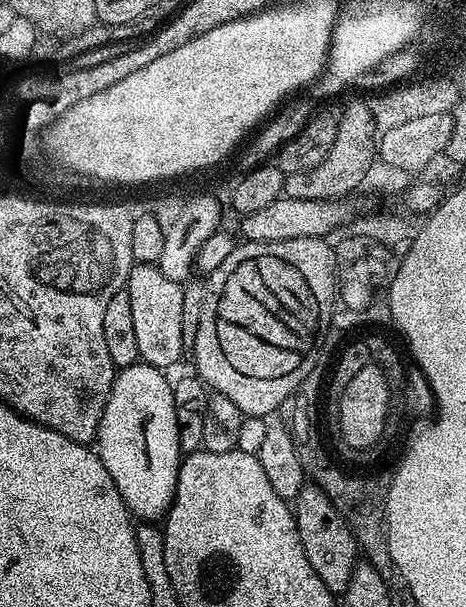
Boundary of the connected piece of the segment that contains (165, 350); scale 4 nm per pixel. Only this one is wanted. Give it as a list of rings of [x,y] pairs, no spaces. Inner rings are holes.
[[[138,263],[130,272],[130,278],[126,280],[124,292],[132,299],[132,327],[136,331],[139,358],[147,365],[154,365],[163,371],[169,370],[169,365],[176,364],[184,352],[182,343],[182,316],[184,315],[182,285],[171,281],[171,279],[166,279],[157,264]]]

